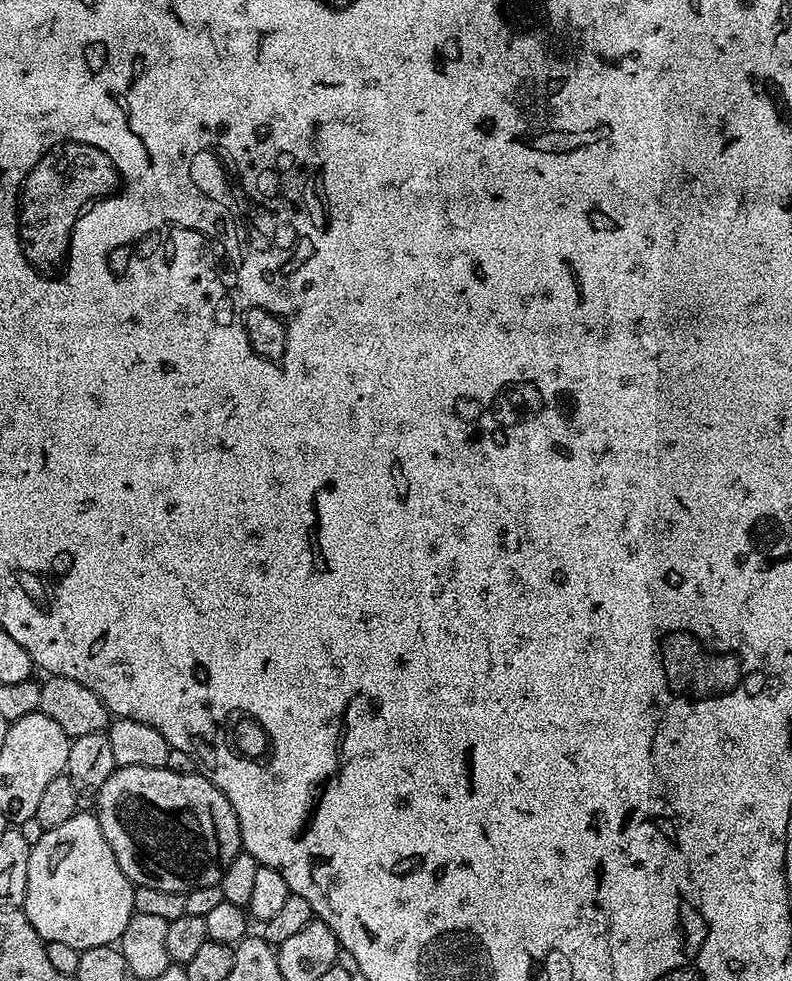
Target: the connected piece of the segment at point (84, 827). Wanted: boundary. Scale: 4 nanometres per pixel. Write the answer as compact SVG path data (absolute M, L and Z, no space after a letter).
M77 811L76 816L62 822L62 826L47 829L42 838L38 838L38 842L32 845L22 905L30 926L38 930L44 941L63 942L65 946L74 946L81 950L115 945L122 930L126 930L126 922L130 922L132 913L136 911L136 888L126 878L126 874L122 874L122 866L118 866L118 858L114 858L114 850L110 850L106 834L102 834L100 819L91 811L84 811Z

